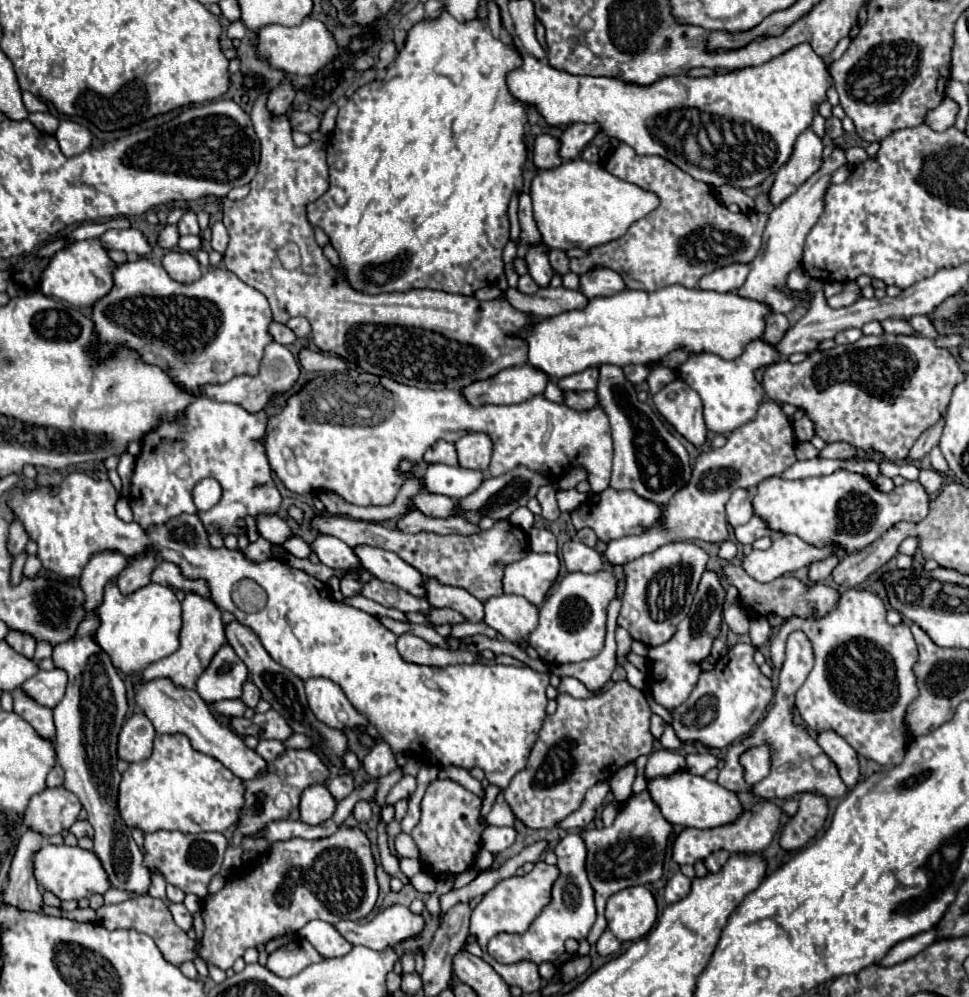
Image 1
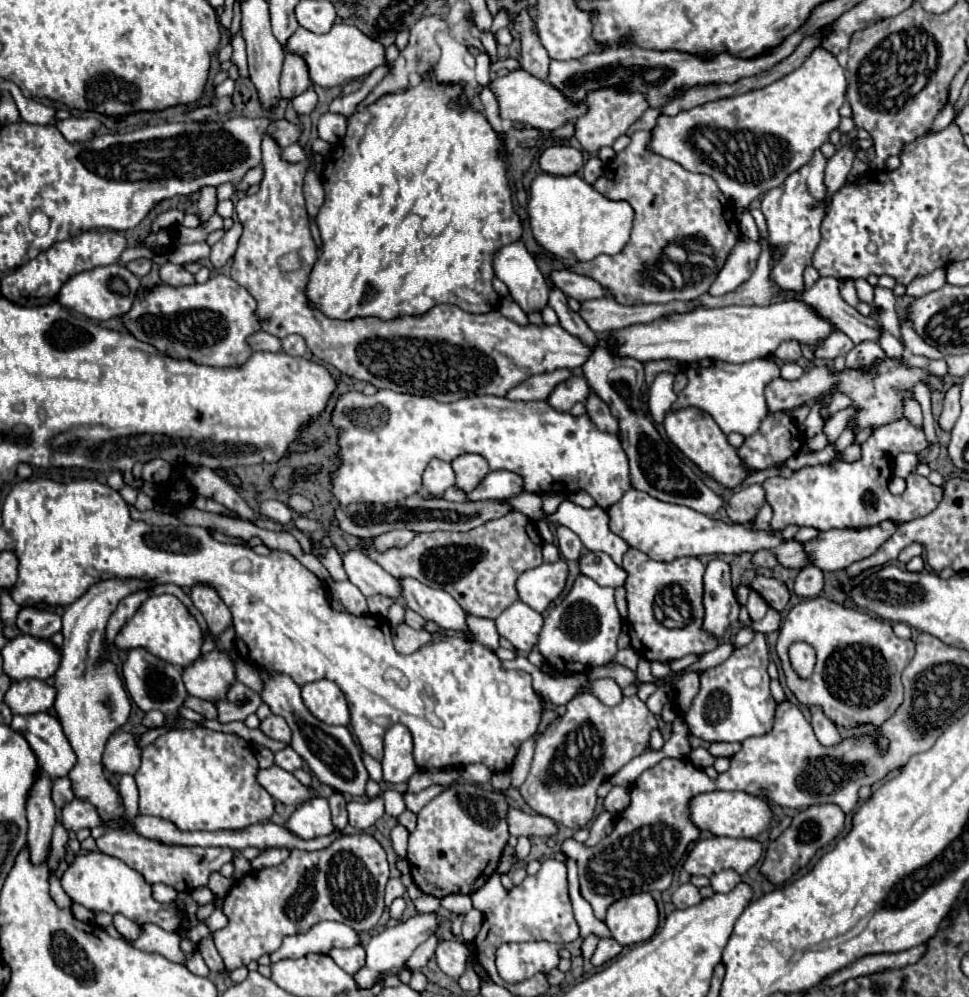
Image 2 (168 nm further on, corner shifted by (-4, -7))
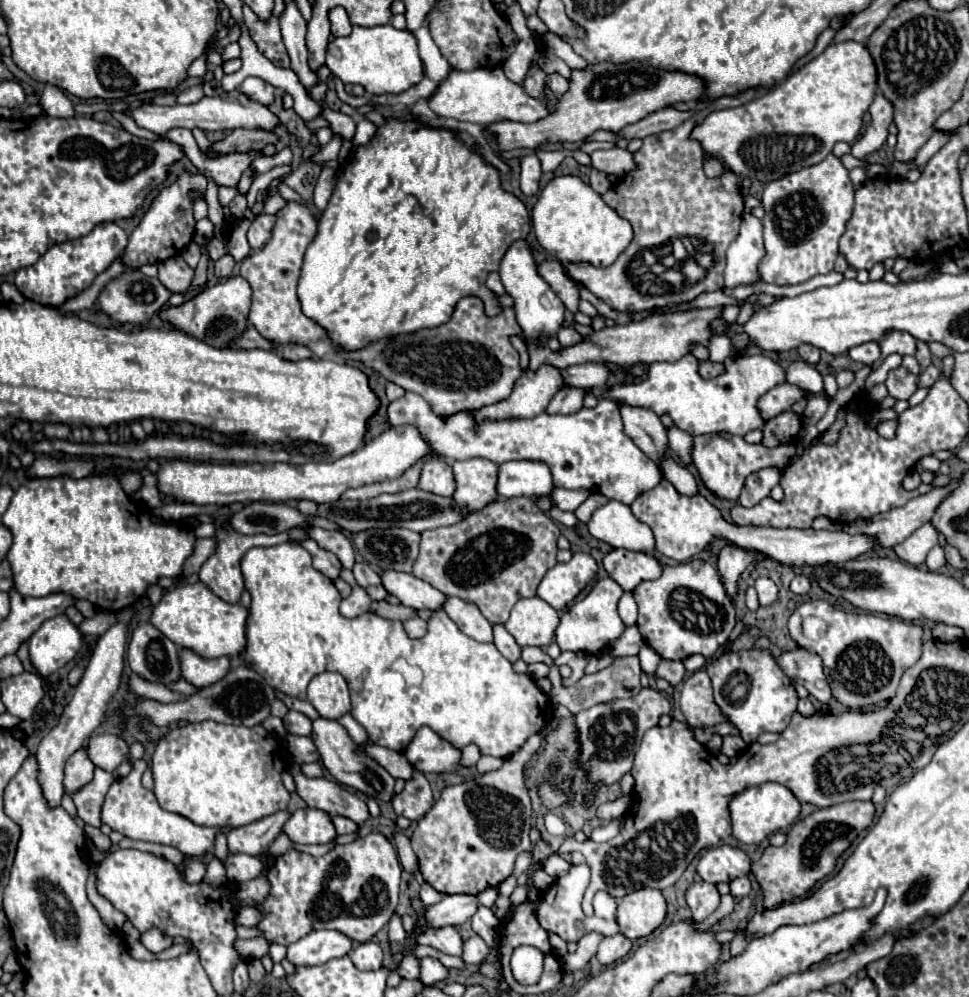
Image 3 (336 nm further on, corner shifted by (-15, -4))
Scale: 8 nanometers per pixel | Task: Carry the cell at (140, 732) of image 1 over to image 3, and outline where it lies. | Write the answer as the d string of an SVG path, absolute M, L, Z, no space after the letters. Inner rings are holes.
M92 735L84 749L88 759L104 771L114 771L122 761L126 761L128 753L128 745L116 735Z

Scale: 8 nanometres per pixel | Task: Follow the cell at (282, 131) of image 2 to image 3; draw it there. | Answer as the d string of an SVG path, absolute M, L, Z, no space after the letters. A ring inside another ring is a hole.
M232 129L224 139L214 141L212 149L220 155L248 151L248 149L264 149L268 143L276 143L274 131L248 131L248 129Z

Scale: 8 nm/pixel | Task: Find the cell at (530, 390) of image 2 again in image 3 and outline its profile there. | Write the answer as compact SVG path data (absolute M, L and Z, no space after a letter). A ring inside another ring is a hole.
M582 363L582 365L566 367L562 375L566 385L592 389L592 387L602 387L606 383L610 369L606 363Z

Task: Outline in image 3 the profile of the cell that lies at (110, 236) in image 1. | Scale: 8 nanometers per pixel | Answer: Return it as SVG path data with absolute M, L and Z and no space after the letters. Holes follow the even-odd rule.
M100 223L84 237L60 245L52 245L44 253L44 257L40 257L34 265L22 267L16 273L14 285L20 289L20 293L26 299L46 307L58 307L66 299L76 297L78 293L88 289L96 279L96 275L106 271L110 263L124 251L126 243L128 243L128 235L116 223Z

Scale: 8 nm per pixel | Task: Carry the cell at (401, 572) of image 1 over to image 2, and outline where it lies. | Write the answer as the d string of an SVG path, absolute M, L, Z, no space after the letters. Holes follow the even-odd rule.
M399 578L399 584L401 598L407 608L431 622L437 622L441 628L463 630L471 640L471 632L465 624L465 610L445 590L429 588L415 578Z

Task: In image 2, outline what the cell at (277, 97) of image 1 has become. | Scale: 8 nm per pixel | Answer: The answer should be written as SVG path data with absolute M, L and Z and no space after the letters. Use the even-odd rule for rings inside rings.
M285 54L283 72L281 72L281 98L291 100L303 94L311 86L309 74L305 70L305 62L295 54Z

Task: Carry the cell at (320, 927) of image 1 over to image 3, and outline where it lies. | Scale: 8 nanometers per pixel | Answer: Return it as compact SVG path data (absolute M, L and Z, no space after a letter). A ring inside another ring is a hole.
M366 941L366 943L360 943L354 951L350 951L350 959L362 971L380 969L382 967L382 949L374 941Z

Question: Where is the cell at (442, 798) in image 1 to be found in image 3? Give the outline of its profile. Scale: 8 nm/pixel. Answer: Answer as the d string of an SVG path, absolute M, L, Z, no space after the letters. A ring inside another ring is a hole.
M534 733L498 771L490 771L486 775L478 775L474 779L464 781L462 785L446 787L440 793L440 799L432 805L432 809L416 823L412 833L412 849L420 863L420 873L426 883L430 883L440 893L480 893L488 887L496 887L504 879L512 875L516 857L524 851L532 851L534 843L530 841L532 829L532 805L528 791L524 787L522 769L534 751L538 751L542 743L542 735Z

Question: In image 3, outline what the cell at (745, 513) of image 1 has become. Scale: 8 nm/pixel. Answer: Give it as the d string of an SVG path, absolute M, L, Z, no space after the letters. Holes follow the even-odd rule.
M766 467L766 469L760 469L756 473L752 473L744 487L742 487L742 493L740 493L740 503L744 507L754 507L758 501L762 501L764 497L770 495L770 489L774 485L778 485L780 481L780 469L778 467Z

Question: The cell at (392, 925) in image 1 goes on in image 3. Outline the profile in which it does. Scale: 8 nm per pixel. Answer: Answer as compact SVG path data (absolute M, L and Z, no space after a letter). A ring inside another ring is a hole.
M312 931L288 947L288 961L296 967L322 965L334 957L344 957L352 949L352 941L340 931Z

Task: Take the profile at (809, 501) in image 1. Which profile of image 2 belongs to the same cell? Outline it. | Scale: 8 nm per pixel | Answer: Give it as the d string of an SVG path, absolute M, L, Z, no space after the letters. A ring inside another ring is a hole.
M905 418L901 422L893 422L889 426L881 426L881 430L875 430L867 442L861 446L863 458L859 462L847 464L847 462L833 462L827 466L811 466L797 470L791 478L775 476L767 478L765 488L765 500L773 508L773 530L783 530L791 524L795 526L809 526L819 532L825 530L863 530L871 526L879 526L885 520L891 520L893 524L905 524L915 518L931 514L941 498L943 490L915 490L915 492L903 492L901 496L893 496L887 490L887 482L891 476L889 458L897 456L899 452L921 452L927 448L927 438L923 430L909 424Z

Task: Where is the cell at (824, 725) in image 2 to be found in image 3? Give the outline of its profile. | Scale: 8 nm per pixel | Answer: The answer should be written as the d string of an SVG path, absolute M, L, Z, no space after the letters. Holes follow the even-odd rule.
M796 647L792 651L782 651L776 657L776 663L792 681L804 685L812 697L816 697L820 703L828 703L832 693L822 669L822 659L816 653Z

